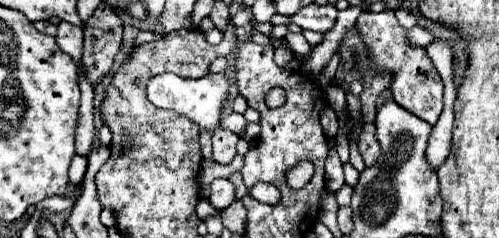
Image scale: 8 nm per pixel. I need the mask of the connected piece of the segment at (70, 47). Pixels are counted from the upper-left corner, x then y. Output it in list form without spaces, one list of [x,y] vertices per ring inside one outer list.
[[[61,21],[57,25],[55,39],[57,39],[57,45],[65,53],[69,53],[75,63],[81,61],[81,53],[83,53],[83,31],[81,31],[81,27],[75,27],[67,21]]]

